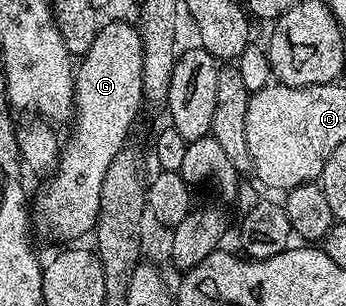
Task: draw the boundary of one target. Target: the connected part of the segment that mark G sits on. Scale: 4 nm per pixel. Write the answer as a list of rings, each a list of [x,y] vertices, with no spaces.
[[[109,23],[98,26],[97,36],[95,41],[91,41],[91,49],[87,54],[80,56],[79,62],[75,67],[75,78],[73,80],[73,109],[74,116],[71,120],[73,132],[69,135],[69,144],[65,143],[60,148],[60,159],[58,161],[57,169],[54,174],[51,174],[44,180],[45,188],[41,191],[41,196],[38,197],[37,203],[35,199],[35,215],[41,218],[41,223],[45,226],[45,231],[49,235],[54,235],[57,239],[69,239],[65,241],[77,241],[80,235],[85,235],[94,230],[97,226],[97,214],[99,213],[99,197],[103,193],[103,177],[107,177],[107,169],[111,169],[111,161],[124,149],[127,145],[125,139],[129,135],[129,130],[133,127],[133,122],[137,119],[137,114],[143,108],[143,41],[141,40],[141,32],[136,26],[133,27],[129,23]]]

